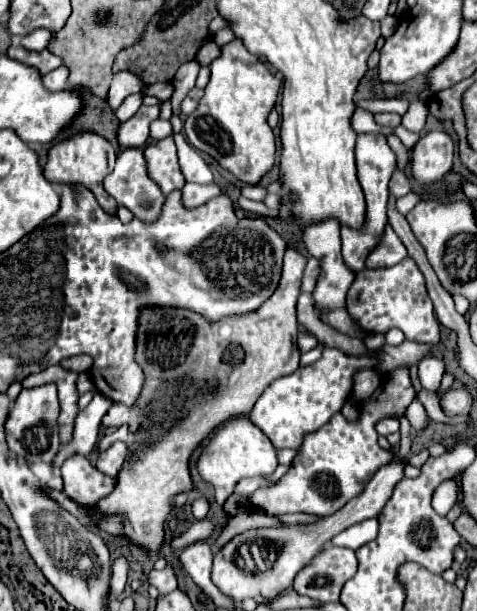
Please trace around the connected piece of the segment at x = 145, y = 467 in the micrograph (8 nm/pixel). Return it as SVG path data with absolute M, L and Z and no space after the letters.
M289 248L289 250L285 252L285 258L283 258L283 270L281 270L281 280L279 280L277 290L273 292L273 296L271 296L261 308L257 308L257 310L251 312L251 314L229 316L229 318L221 318L221 320L211 322L209 318L205 318L205 316L201 316L201 314L197 314L197 312L193 312L193 310L187 310L187 308L183 310L183 308L173 308L173 306L143 306L141 312L139 312L139 320L137 320L139 326L137 326L137 346L135 346L135 362L141 366L143 374L145 374L145 382L143 382L141 394L139 394L139 398L137 398L137 404L125 406L125 408L123 408L123 404L113 404L113 408L109 408L109 412L103 416L103 426L123 426L123 424L125 424L125 426L129 428L129 434L127 434L127 448L129 448L129 454L127 454L127 458L125 458L123 468L119 470L119 474L117 474L117 478L115 478L115 488L113 488L113 492L111 492L109 496L101 498L101 500L95 504L95 512L89 512L89 506L83 506L83 504L75 502L73 498L65 496L65 494L59 492L59 490L43 488L43 492L45 492L53 502L57 502L61 508L65 508L69 514L73 514L81 524L91 526L91 528L97 528L97 518L95 518L95 514L105 516L105 518L109 518L109 516L121 516L121 522L123 522L123 536L125 536L129 542L133 542L135 546L139 546L147 556L157 556L157 554L161 554L163 542L165 542L165 530L163 530L163 526L165 526L165 520L169 518L169 514L171 514L171 510L173 510L173 500L171 500L171 498L173 498L177 492L187 492L187 490L191 488L191 476L189 476L187 460L189 460L193 448L195 448L203 438L207 438L211 430L215 430L217 426L221 426L227 418L249 414L251 408L253 408L253 404L257 402L259 394L265 390L265 386L269 386L269 382L273 382L273 380L279 378L279 376L291 374L293 370L299 368L301 350L297 348L299 324L297 324L297 318L295 318L295 304L297 304L297 296L299 296L299 288L301 288L301 274L303 274L305 262L307 262L307 258L305 258L303 254L299 254L297 250Z

